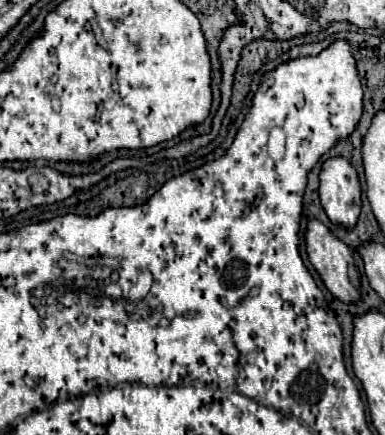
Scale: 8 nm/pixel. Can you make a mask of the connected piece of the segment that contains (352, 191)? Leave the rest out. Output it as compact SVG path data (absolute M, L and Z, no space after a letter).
M341 156L327 158L319 172L319 200L331 222L353 226L361 212L361 186L355 168Z

